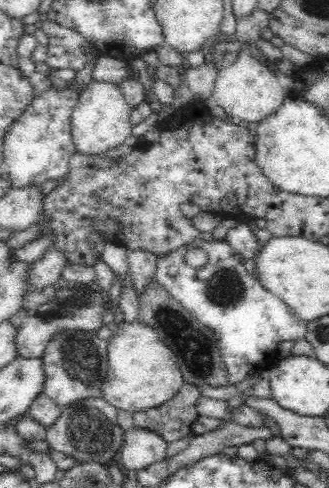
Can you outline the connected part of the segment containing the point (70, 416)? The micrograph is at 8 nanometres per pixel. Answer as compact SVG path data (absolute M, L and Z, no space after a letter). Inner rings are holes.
M87 397L60 407L61 414L46 428L45 440L51 449L77 459L79 463L101 464L105 467L123 444L123 430L117 422L117 411L101 397Z

